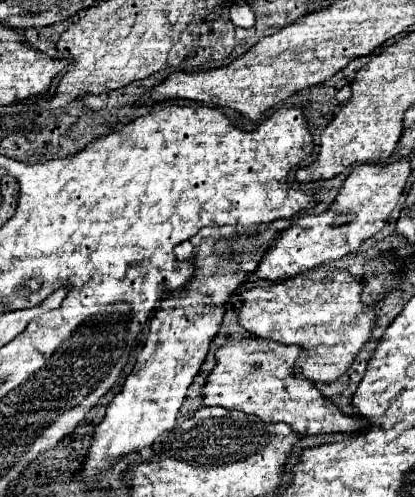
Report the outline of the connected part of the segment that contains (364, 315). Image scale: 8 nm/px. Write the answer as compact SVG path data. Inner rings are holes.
M321 265L269 287L241 291L243 307L239 309L239 323L257 337L303 347L307 355L303 359L303 375L311 381L333 383L347 373L375 327L377 305L365 305L361 295L361 279L345 269Z

